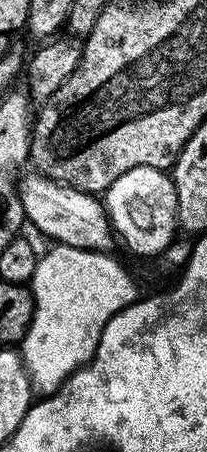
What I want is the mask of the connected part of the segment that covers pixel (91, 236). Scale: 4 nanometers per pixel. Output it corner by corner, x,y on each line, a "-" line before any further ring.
29,174
29,178
25,177
18,186
24,217
29,223
33,222
46,237
53,238
53,243
62,246
101,252
113,249
111,246
112,238
114,242
114,231
108,221
108,211
95,193
79,190
76,186
63,182
55,182
42,174

